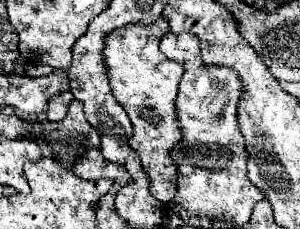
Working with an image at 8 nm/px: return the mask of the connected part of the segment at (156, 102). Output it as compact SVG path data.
M159 18L149 26L129 24L107 36L105 42L105 62L111 70L111 88L119 104L125 108L133 122L135 136L131 138L131 148L139 154L145 174L151 180L149 192L159 202L167 204L175 196L177 188L177 166L169 160L169 152L177 142L181 142L181 126L177 124L177 86L183 76L183 66L165 58L159 52L161 38L169 32L169 24Z

